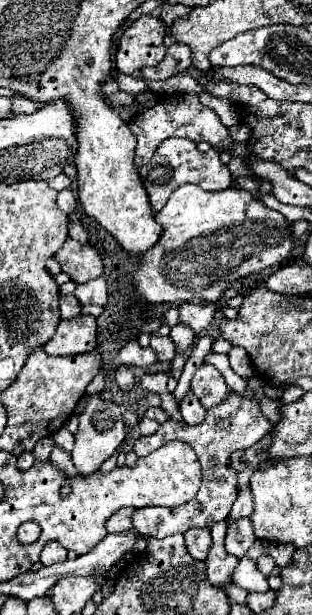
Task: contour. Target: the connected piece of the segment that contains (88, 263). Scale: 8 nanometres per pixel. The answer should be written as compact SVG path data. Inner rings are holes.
M69 237L53 259L61 265L61 271L65 271L77 283L87 283L103 275L103 261L99 253L91 245L77 245Z

